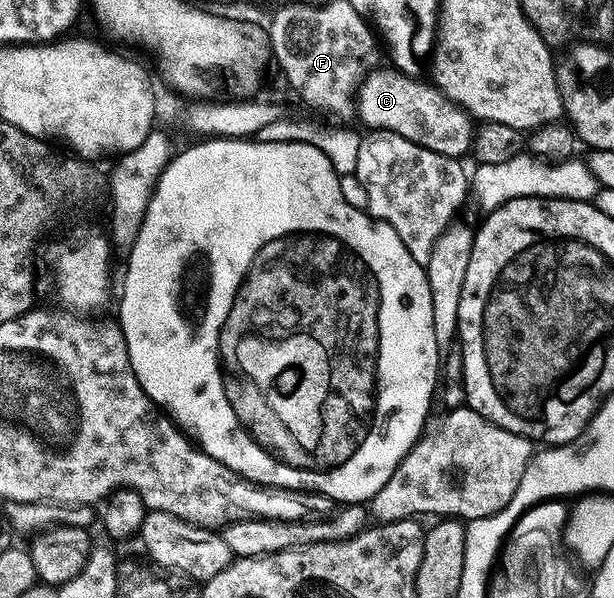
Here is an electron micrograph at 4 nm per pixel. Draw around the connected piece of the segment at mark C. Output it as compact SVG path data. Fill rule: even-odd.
M377 66L361 80L354 96L354 108L360 111L360 120L368 130L396 132L402 138L423 148L434 150L453 158L469 155L474 135L474 120L463 108L459 108L440 89L431 83L416 80L415 75L401 72L395 67Z

